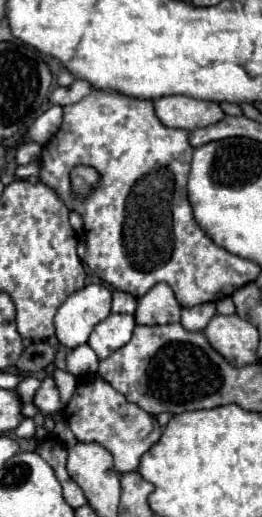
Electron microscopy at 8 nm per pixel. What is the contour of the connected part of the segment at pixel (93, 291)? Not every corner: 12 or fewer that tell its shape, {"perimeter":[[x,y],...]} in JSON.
{"perimeter":[[102,283],[72,293],[54,317],[58,341],[88,343],[108,317],[112,289]]}

